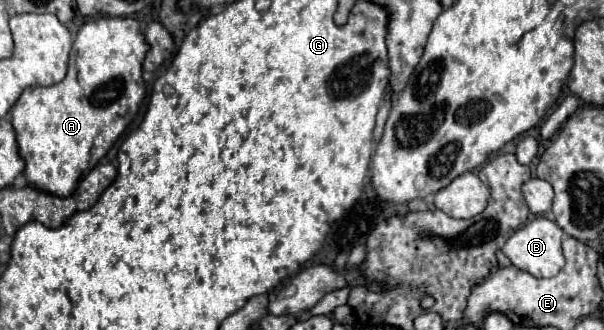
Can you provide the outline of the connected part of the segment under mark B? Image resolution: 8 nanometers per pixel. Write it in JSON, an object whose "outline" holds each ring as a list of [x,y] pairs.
{"outline":[[[533,217],[527,225],[519,227],[503,245],[503,253],[509,257],[509,261],[521,269],[531,273],[533,277],[553,277],[561,271],[565,259],[561,253],[561,237],[563,231],[557,227],[555,221],[547,217]]]}

